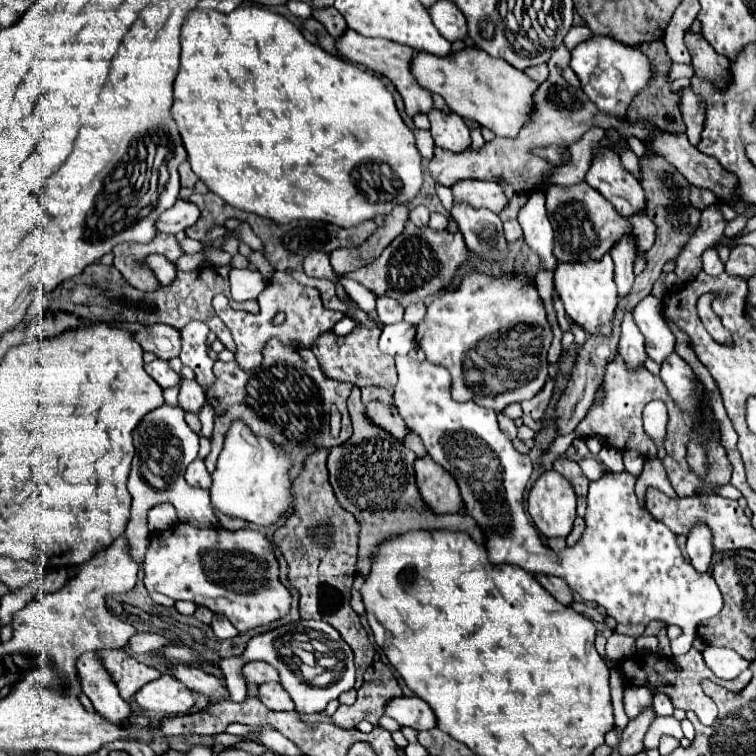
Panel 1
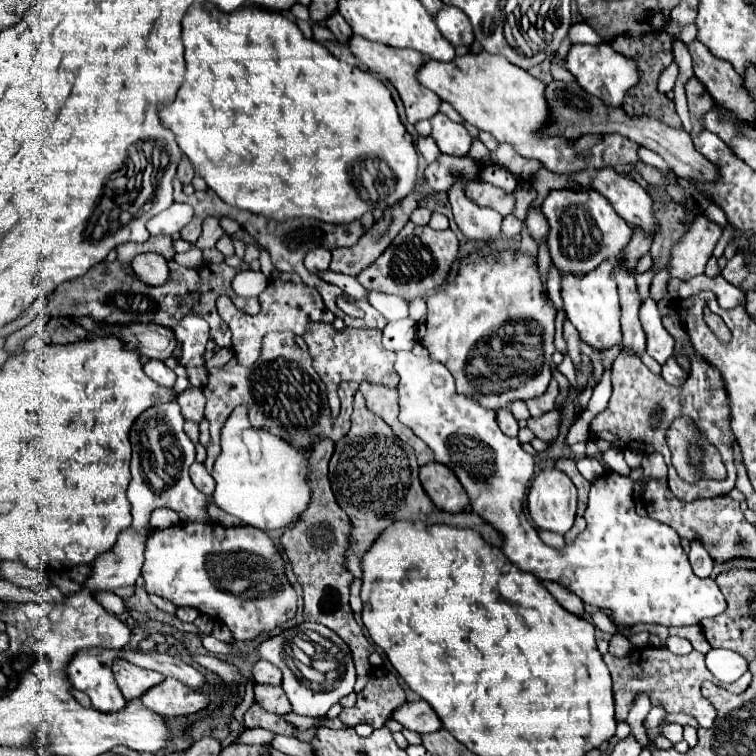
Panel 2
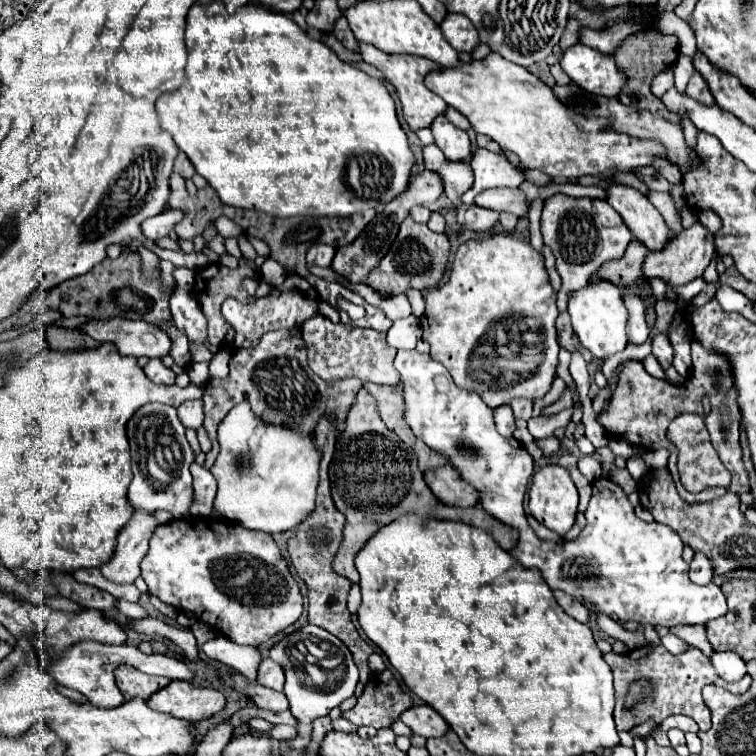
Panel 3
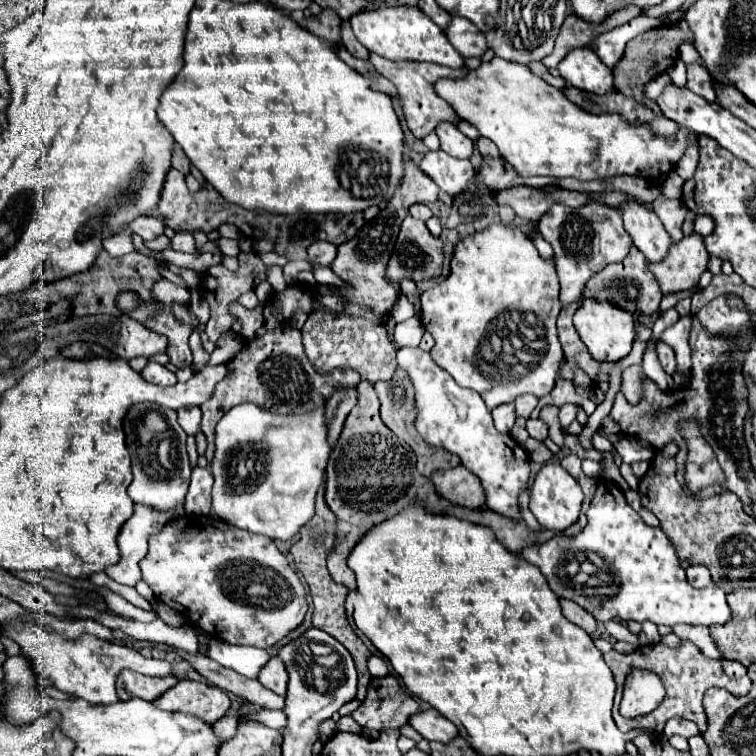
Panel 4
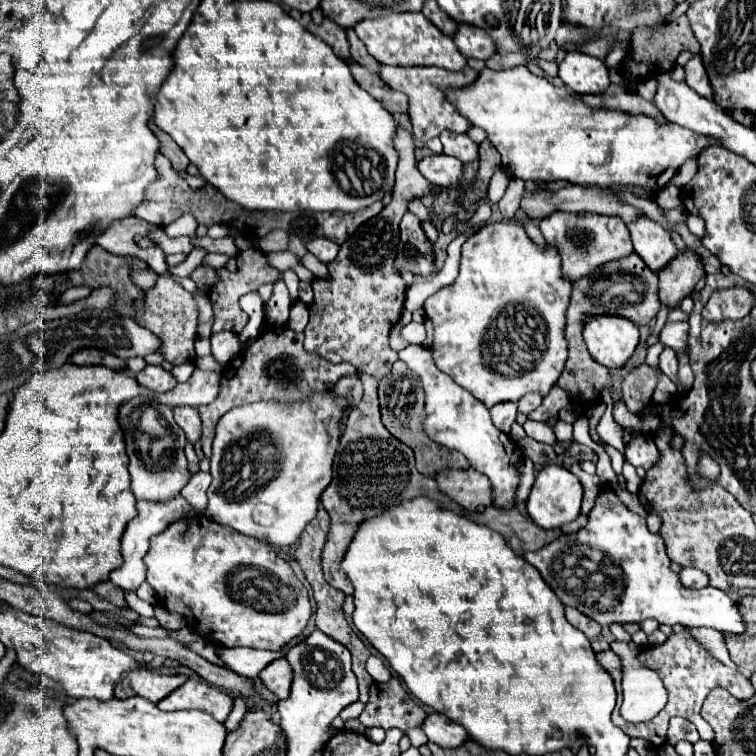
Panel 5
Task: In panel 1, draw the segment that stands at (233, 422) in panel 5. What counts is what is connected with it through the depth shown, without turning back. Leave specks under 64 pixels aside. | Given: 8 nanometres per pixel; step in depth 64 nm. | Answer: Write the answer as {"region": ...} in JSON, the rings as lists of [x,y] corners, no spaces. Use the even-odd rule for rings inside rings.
{"region":[[[234,422],[226,434],[224,450],[220,452],[216,470],[212,474],[212,508],[226,516],[248,520],[256,526],[274,524],[288,508],[292,508],[292,482],[288,478],[290,464],[290,458],[270,440],[254,436],[246,424]]]}

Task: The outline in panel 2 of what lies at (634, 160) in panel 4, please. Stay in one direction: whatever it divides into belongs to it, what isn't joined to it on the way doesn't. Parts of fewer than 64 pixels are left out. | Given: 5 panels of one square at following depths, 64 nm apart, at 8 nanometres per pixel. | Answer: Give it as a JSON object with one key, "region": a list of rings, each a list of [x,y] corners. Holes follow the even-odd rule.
{"region":[[[488,52],[456,56],[454,62],[434,62],[426,60],[422,70],[418,70],[418,82],[442,100],[452,104],[452,108],[478,130],[490,132],[498,142],[510,142],[518,154],[524,158],[540,160],[552,172],[572,172],[586,166],[618,166],[638,162],[636,142],[620,136],[606,134],[600,144],[596,144],[590,154],[578,154],[572,150],[572,140],[564,138],[538,138],[536,132],[548,122],[548,104],[544,98],[544,82],[530,76],[526,70],[510,64],[502,56],[492,56]]]}

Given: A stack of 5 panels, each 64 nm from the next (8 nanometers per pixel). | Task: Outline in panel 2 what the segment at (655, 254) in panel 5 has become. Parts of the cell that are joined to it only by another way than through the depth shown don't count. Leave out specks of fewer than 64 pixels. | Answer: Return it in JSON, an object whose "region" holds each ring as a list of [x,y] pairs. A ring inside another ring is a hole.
{"region":[[[604,166],[594,172],[592,188],[598,190],[628,224],[642,226],[646,232],[656,232],[652,198],[638,182]]]}

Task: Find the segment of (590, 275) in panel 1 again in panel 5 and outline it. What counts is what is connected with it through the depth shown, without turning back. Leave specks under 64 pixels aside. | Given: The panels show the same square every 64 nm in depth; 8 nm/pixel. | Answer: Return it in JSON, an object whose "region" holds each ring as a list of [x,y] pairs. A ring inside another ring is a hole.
{"region":[[[584,314],[582,326],[584,342],[592,358],[606,368],[626,364],[640,340],[638,328],[622,316]]]}

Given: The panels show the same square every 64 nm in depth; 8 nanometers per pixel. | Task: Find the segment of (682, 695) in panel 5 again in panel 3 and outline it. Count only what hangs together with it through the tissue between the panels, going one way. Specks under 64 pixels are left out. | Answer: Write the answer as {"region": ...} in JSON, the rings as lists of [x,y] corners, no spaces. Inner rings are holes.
{"region":[[[642,646],[642,648],[630,650],[626,654],[608,652],[608,654],[604,654],[604,660],[608,662],[608,666],[614,672],[614,690],[616,690],[614,720],[616,720],[618,730],[630,730],[634,724],[640,724],[650,716],[660,724],[670,714],[690,714],[698,722],[699,729],[706,732],[712,726],[712,722],[710,722],[710,710],[704,706],[704,700],[700,694],[702,686],[704,684],[716,684],[716,686],[722,686],[730,692],[742,694],[750,688],[750,682],[752,682],[750,674],[746,674],[738,684],[724,682],[720,676],[716,676],[708,656],[704,656],[694,646],[690,646],[684,654],[678,654],[678,656],[670,654],[664,646]],[[638,678],[650,680],[650,684],[652,684],[650,702],[640,702],[634,708],[626,708],[626,694],[630,690],[630,684]]]}

